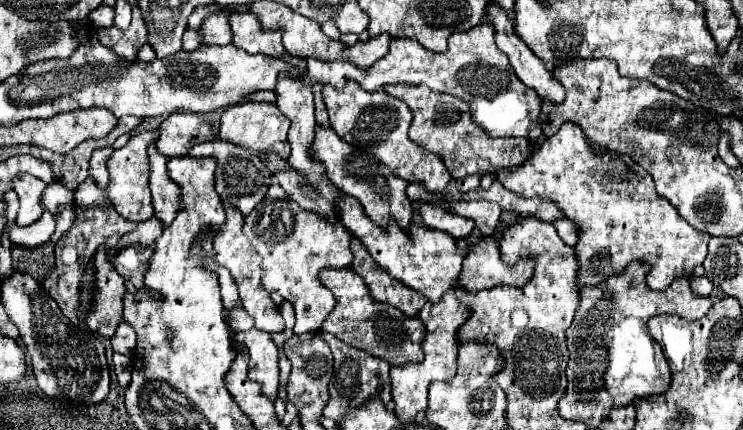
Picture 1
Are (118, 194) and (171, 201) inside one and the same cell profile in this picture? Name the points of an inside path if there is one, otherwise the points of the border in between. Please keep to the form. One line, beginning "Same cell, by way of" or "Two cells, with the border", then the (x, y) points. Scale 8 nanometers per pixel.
Two cells, with the border (154, 217), (154, 206), (152, 201), (151, 189), (149, 186), (151, 165), (149, 162), (148, 149), (153, 144), (155, 144)

